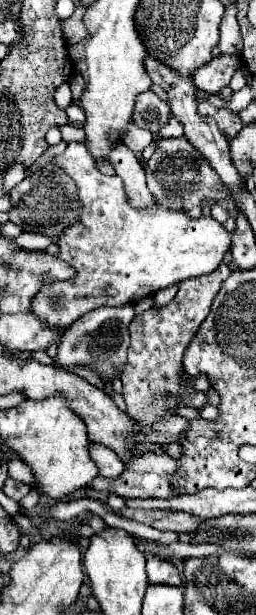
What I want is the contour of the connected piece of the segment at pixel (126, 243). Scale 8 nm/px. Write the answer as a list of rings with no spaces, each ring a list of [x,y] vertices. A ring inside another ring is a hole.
[[[70,142],[64,154],[54,158],[54,164],[64,170],[78,188],[78,202],[80,202],[80,216],[70,224],[68,230],[60,234],[58,246],[60,254],[58,258],[66,260],[70,266],[76,268],[76,276],[72,280],[54,282],[50,286],[44,286],[38,296],[34,296],[32,312],[46,320],[50,326],[68,328],[74,324],[80,316],[86,312],[100,308],[100,306],[120,306],[128,302],[136,302],[144,296],[156,294],[160,288],[166,288],[170,284],[210,274],[218,268],[226,252],[230,252],[230,244],[234,238],[234,232],[228,232],[220,222],[216,222],[212,216],[200,216],[190,218],[186,212],[162,208],[158,200],[150,204],[150,208],[132,208],[130,198],[124,192],[124,184],[118,176],[104,176],[94,164],[94,158],[90,156],[90,150],[84,142]]]

